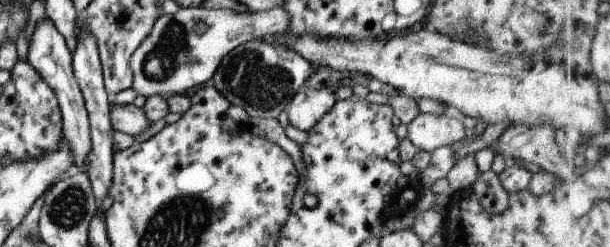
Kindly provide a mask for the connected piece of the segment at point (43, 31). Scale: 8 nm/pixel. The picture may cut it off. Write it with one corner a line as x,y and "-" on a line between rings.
47,17
41,18
37,23
30,24
27,40
26,61
54,91
55,99
57,99
57,105
59,105
61,113
62,138
67,143
71,155
73,155
73,165
83,167
85,165
85,155
91,151
89,123
84,101
73,75
71,67
72,57
69,54
69,49
65,46
63,36
57,32
55,26

